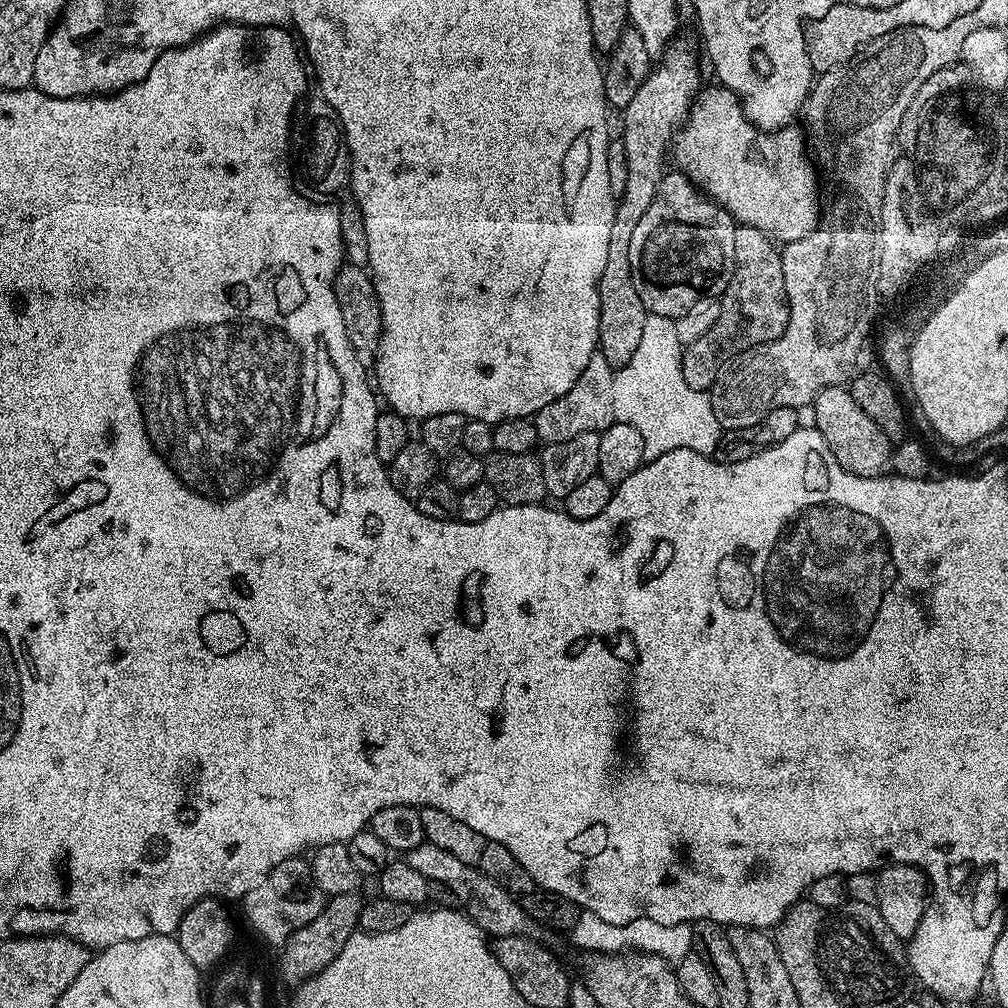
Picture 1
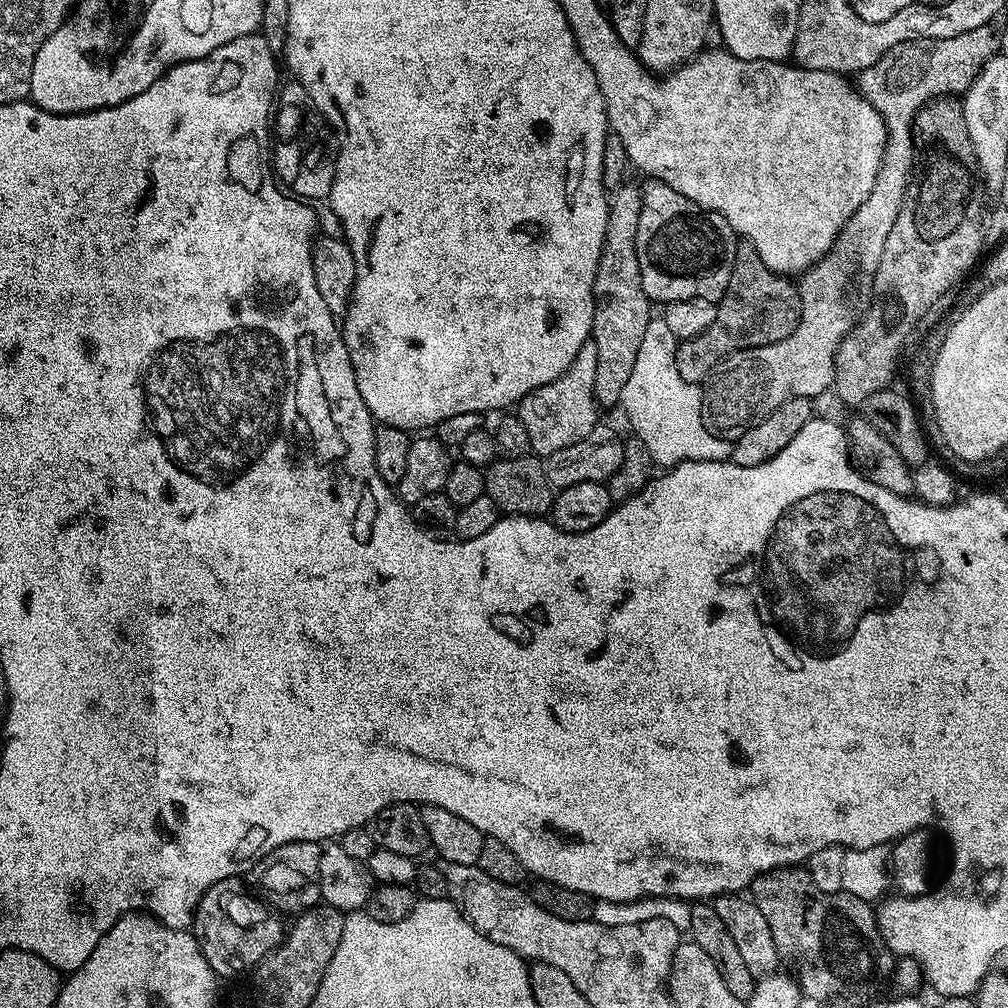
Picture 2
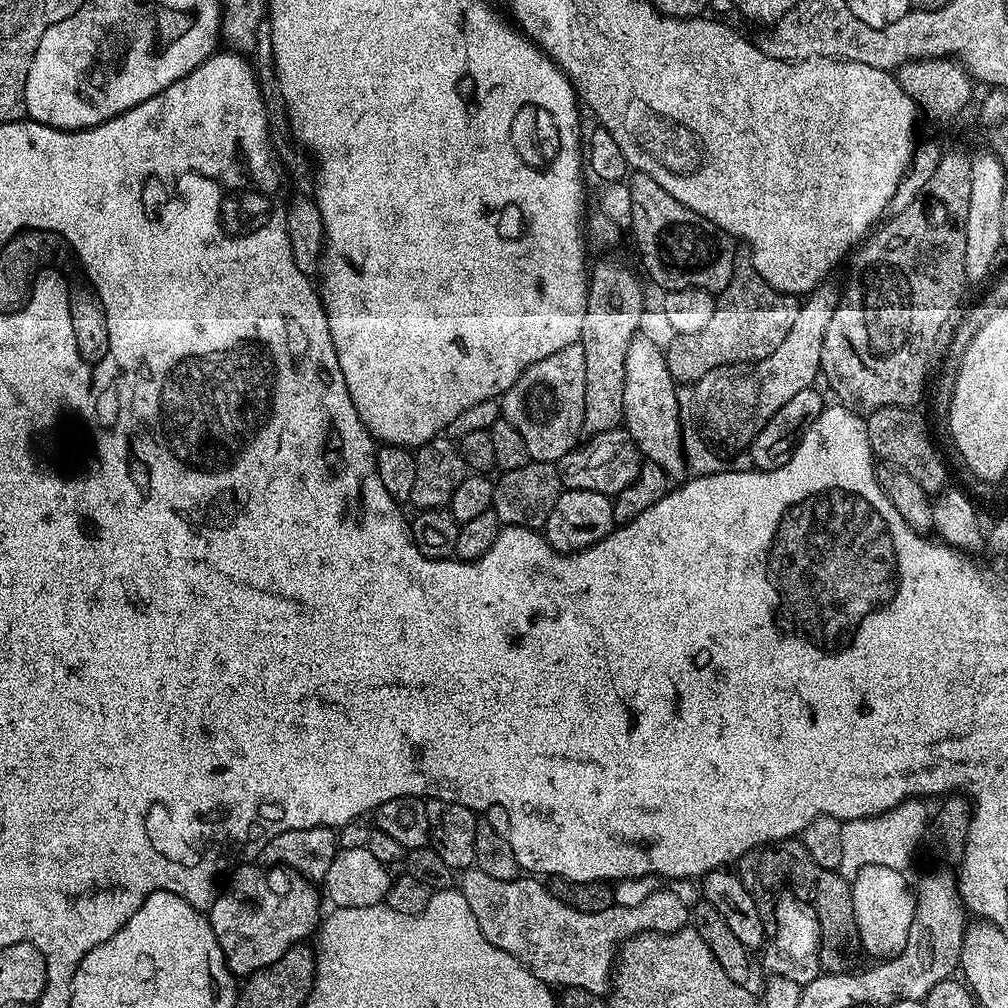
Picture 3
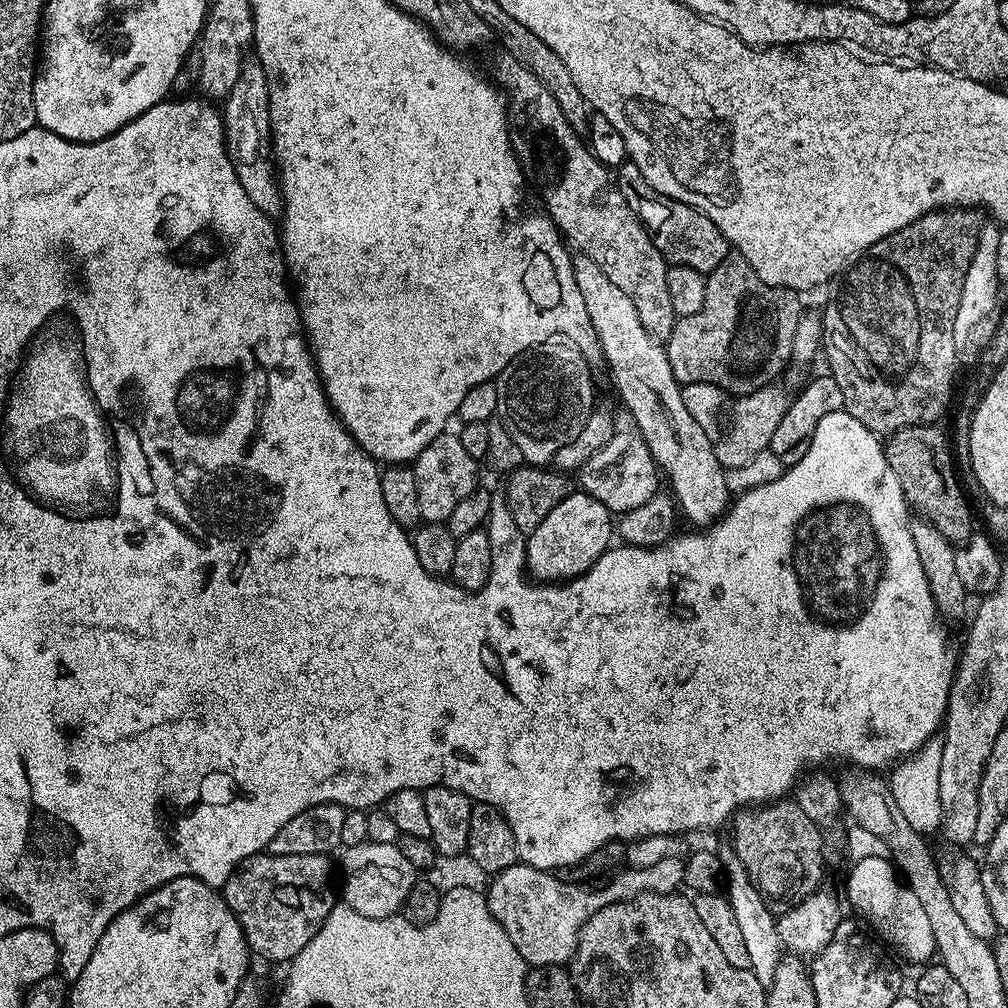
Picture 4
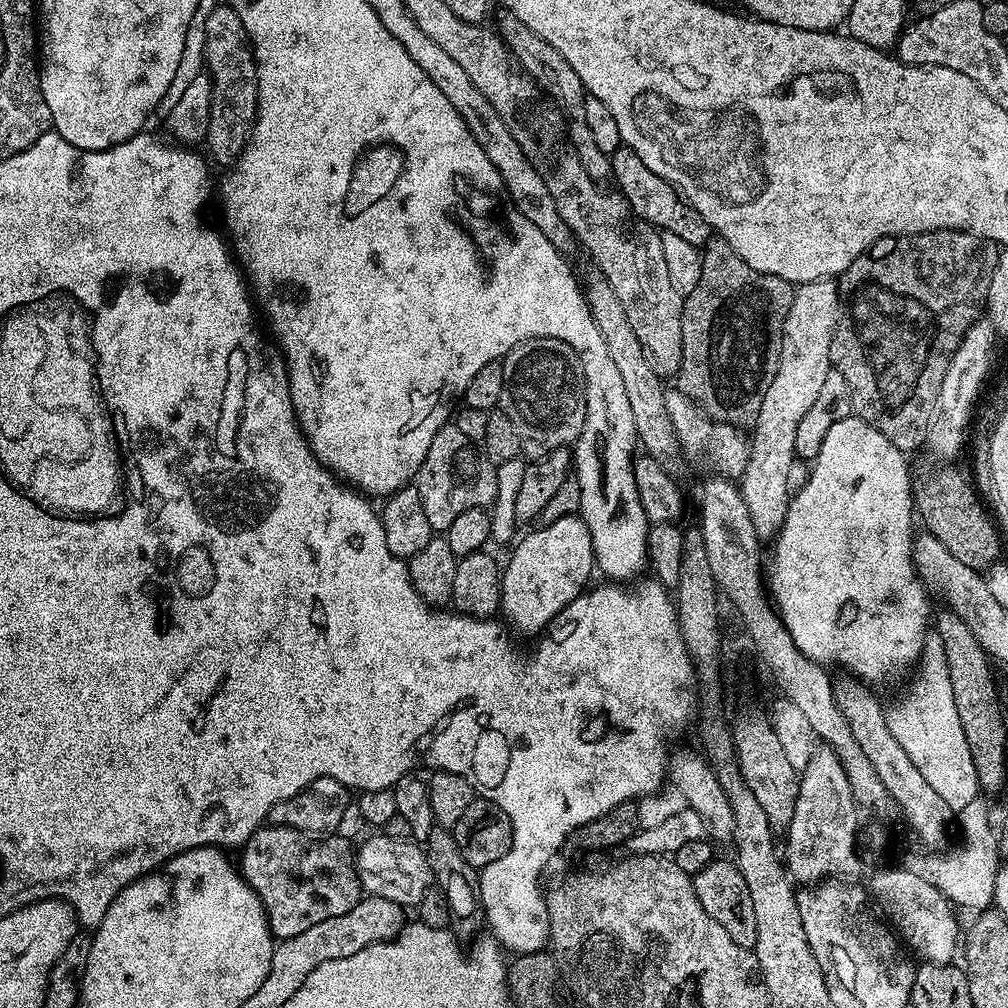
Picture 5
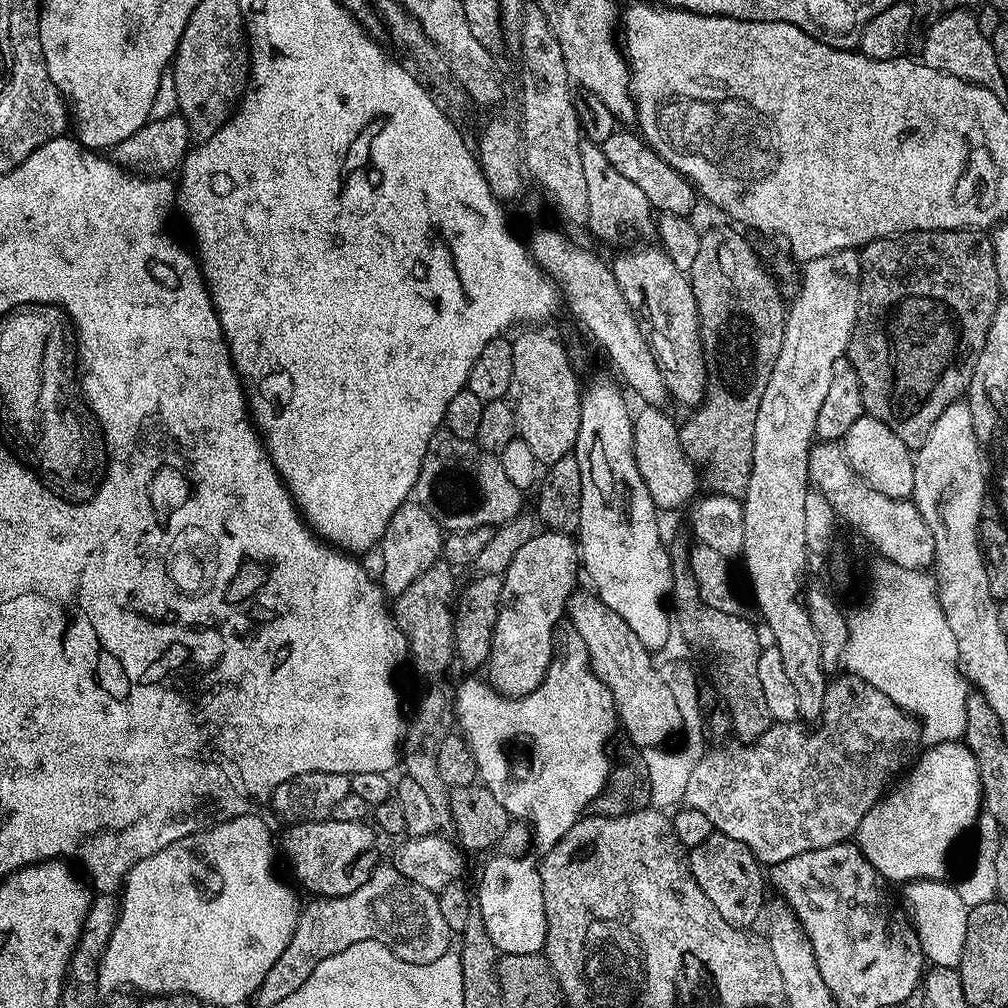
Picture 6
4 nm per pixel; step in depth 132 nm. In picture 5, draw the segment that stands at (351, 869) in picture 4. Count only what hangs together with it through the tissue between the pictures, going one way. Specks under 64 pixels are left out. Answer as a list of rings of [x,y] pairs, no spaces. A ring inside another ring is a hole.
[[[383,834],[372,835],[376,836],[370,837],[354,852],[356,876],[361,889],[367,895],[386,898],[401,906],[419,905],[422,894],[434,884],[427,851],[411,839],[395,840]]]

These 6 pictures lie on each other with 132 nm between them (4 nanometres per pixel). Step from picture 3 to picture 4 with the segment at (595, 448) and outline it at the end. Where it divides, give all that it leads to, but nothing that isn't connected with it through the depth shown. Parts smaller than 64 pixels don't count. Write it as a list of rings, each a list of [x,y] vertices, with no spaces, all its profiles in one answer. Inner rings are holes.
[[[635,430],[617,431],[610,442],[606,442],[606,446],[594,454],[594,458],[578,469],[578,476],[579,487],[589,496],[598,498],[598,502],[602,502],[602,506],[606,506],[613,514],[635,510],[637,506],[642,506],[642,502],[650,502],[662,484],[654,458],[640,433]]]

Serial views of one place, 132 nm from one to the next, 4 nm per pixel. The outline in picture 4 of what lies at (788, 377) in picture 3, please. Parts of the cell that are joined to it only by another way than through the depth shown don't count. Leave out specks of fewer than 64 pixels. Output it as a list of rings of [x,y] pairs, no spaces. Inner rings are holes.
[[[686,384],[681,387],[680,393],[682,402],[686,402],[686,410],[690,410],[692,417],[704,426],[704,431],[707,432],[712,443],[712,453],[725,469],[746,466],[759,451],[767,449],[770,438],[774,438],[774,429],[778,427],[778,422],[782,422],[782,414],[786,414],[790,403],[789,393],[786,394],[776,387],[760,388],[749,396],[733,397],[713,384]]]

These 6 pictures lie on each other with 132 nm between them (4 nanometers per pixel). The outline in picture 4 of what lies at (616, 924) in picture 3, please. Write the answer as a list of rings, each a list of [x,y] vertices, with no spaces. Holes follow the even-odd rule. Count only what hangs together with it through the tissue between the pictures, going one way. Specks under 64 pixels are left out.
[[[679,859],[656,860],[645,868],[624,871],[617,871],[609,884],[591,888],[591,883],[573,882],[567,878],[559,880],[556,877],[559,875],[551,871],[517,862],[491,877],[486,889],[488,908],[506,930],[510,942],[514,942],[518,954],[522,954],[525,965],[564,960],[572,952],[582,926],[598,910],[620,900],[631,900],[639,892],[672,894],[684,883],[684,870]]]

